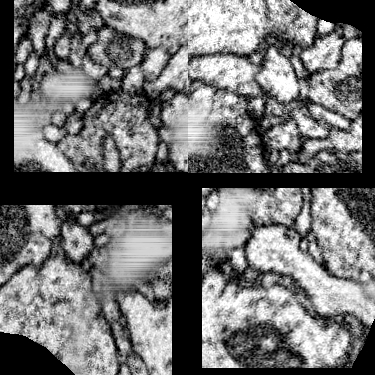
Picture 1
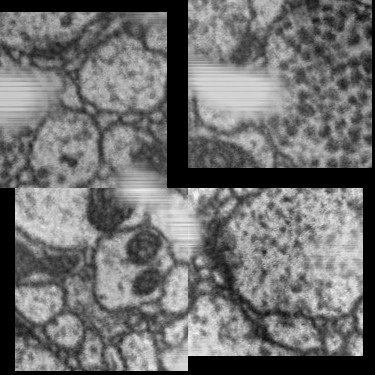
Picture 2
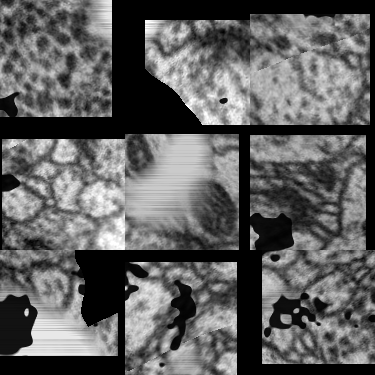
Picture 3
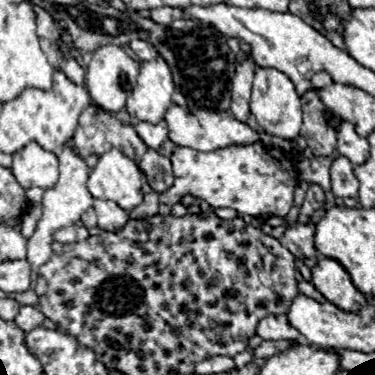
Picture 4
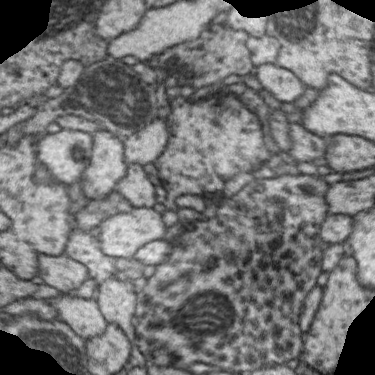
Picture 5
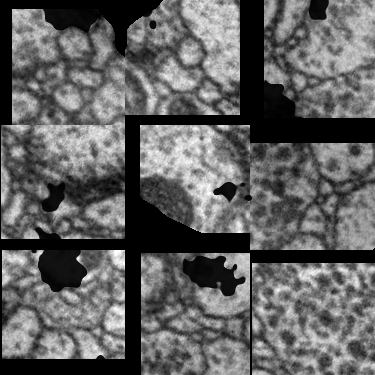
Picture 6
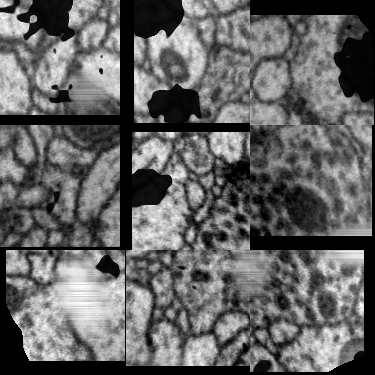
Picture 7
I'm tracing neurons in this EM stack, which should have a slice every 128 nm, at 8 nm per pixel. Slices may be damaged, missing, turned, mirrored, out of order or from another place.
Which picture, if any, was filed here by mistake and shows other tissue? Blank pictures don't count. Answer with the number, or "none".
1

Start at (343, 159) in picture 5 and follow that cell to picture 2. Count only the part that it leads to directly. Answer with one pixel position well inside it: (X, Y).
(130, 152)

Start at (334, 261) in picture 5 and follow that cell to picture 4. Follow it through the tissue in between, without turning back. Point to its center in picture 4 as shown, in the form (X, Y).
(268, 348)

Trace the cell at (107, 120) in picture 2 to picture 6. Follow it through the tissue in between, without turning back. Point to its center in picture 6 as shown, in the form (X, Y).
(233, 327)

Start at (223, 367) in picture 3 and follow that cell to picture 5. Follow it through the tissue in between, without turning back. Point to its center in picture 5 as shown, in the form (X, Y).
(145, 146)

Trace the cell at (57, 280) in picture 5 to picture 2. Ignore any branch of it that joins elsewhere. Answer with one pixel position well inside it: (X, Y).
(66, 330)

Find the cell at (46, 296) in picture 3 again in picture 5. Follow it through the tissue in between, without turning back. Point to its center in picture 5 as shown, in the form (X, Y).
(112, 348)

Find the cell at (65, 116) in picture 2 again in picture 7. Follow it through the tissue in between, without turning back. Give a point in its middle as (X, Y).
(228, 323)

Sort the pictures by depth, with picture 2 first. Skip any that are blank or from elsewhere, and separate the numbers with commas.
2, 6, 3, 7, 4, 5

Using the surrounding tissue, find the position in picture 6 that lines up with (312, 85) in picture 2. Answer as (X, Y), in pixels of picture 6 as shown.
(331, 319)

